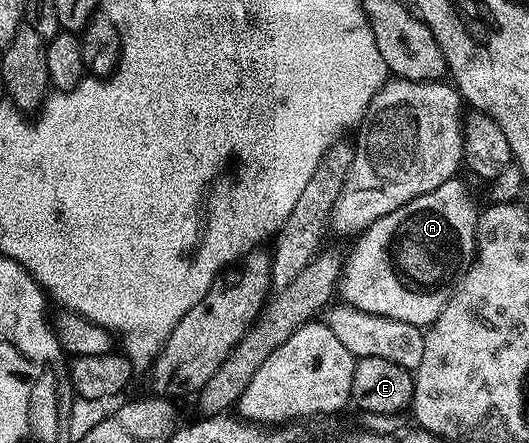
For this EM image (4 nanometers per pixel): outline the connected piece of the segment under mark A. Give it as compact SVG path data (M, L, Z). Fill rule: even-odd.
M453 179L442 183L433 193L422 195L390 215L382 215L363 233L355 238L356 247L348 255L342 274L342 297L347 304L367 313L398 319L421 327L431 326L442 315L446 303L455 295L462 278L476 260L476 218L478 208L472 193Z

